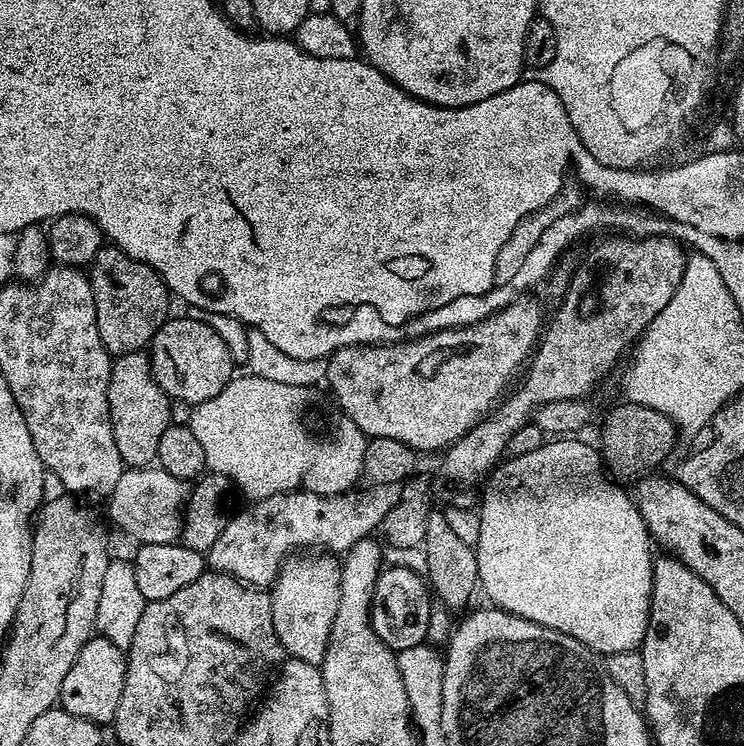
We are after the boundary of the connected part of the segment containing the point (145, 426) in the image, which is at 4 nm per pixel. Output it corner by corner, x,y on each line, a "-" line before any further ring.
147,351
122,354
112,362
108,383
108,413
114,434
114,446
122,454
128,468
151,465
158,454
158,442
168,425
172,400
162,390
152,373
152,361

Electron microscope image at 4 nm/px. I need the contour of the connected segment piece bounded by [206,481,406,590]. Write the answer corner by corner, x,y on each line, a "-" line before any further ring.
387,482
359,490
344,492
339,496
320,496
303,490
276,493
272,497
253,500
240,513
233,515
229,519
226,530
222,530
218,542
206,553
206,560
217,572
224,572
227,576
232,576
236,580
261,590
267,589
276,583
277,576
280,575
281,568
293,555
295,548
300,550
320,550
323,549
328,554
345,554
360,539
369,537
383,525
385,516
404,497
406,488
402,482

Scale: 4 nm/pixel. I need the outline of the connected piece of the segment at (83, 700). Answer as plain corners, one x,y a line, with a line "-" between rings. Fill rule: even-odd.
93,635
82,646
82,650
78,650
78,658
74,658
74,666
70,666
70,674
66,674
66,679
62,682
59,707
98,725
111,725
115,711
118,710
119,699
122,698
127,670
125,649
114,646
114,642
110,642
105,636

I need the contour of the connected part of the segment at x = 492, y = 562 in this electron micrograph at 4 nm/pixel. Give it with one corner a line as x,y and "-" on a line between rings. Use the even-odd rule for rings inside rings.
552,438
549,439
541,448
538,450
530,450
530,454
522,454
521,456
514,456
505,459
503,463
499,465
487,477
486,485
488,484
488,489
485,490
484,496
482,492
482,499
479,501
478,508
481,518
481,540
477,542
475,546
476,550
476,561
480,563
480,578
482,581
482,592
485,592
489,596
491,603
497,608
503,608
506,612
512,612
515,616
521,616
526,618
530,622
535,624
541,624
547,628
553,628
558,630
562,634
566,634
570,638
578,638
578,642
582,642
588,648
591,648
593,652
597,654
609,654
613,652
624,652
632,651
635,652
639,649
640,645
644,643
644,635
648,629
648,614
652,610
652,566
654,563
654,555
652,556
652,548
654,549
653,541
648,535
648,527
646,522
642,518
642,514
638,509
636,509
635,499
631,495
628,496
623,492
625,490
619,483
613,482
606,475
606,468
601,461
601,454
595,447
592,448
588,444
583,444
582,441
576,440
580,438

